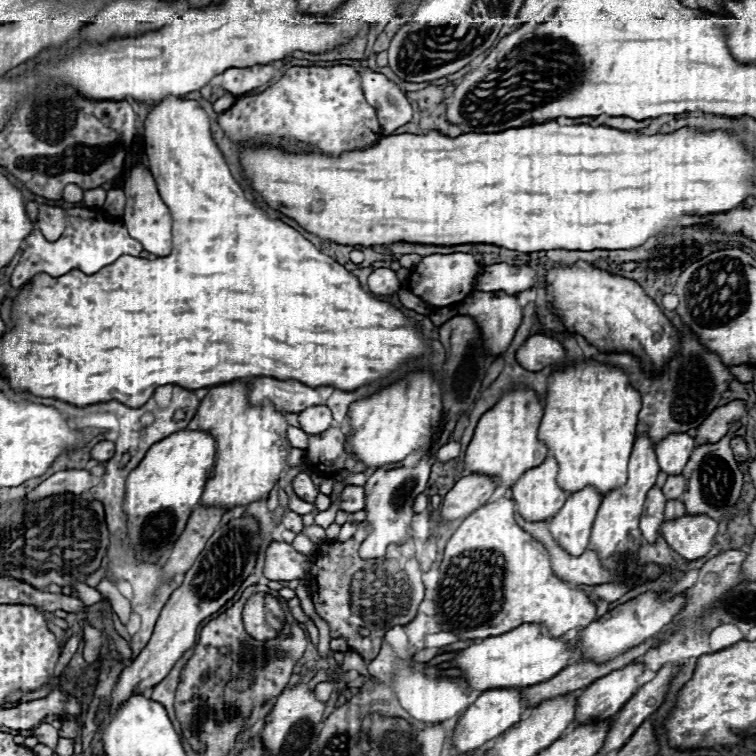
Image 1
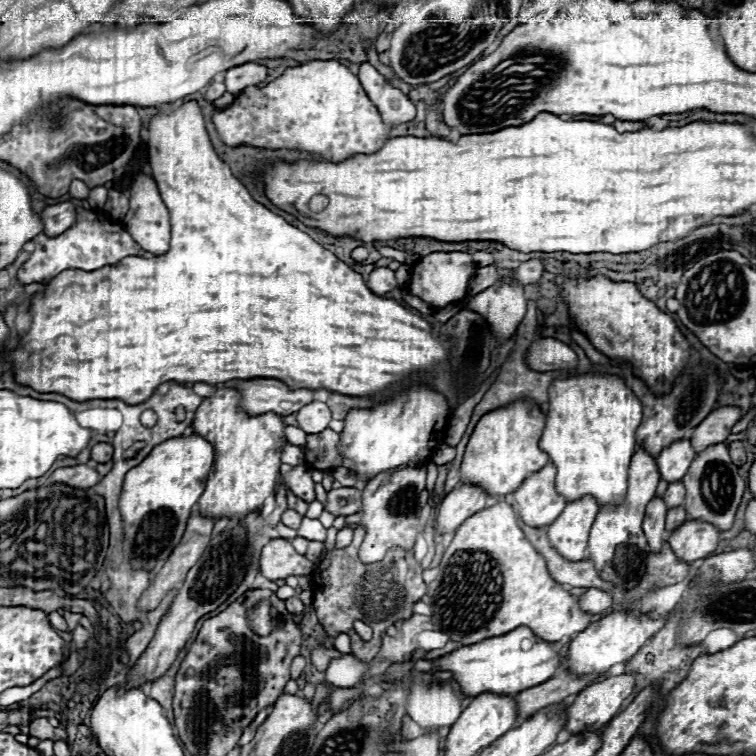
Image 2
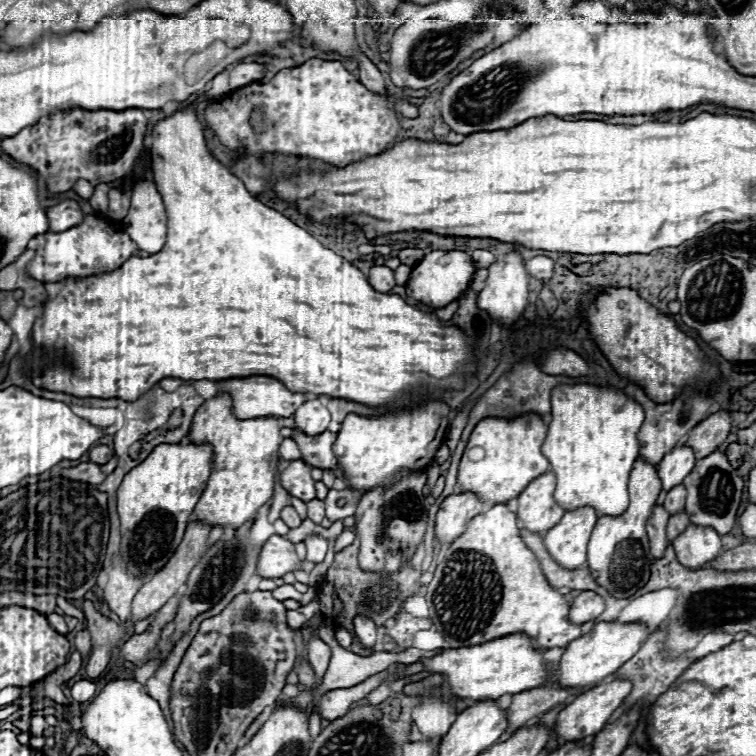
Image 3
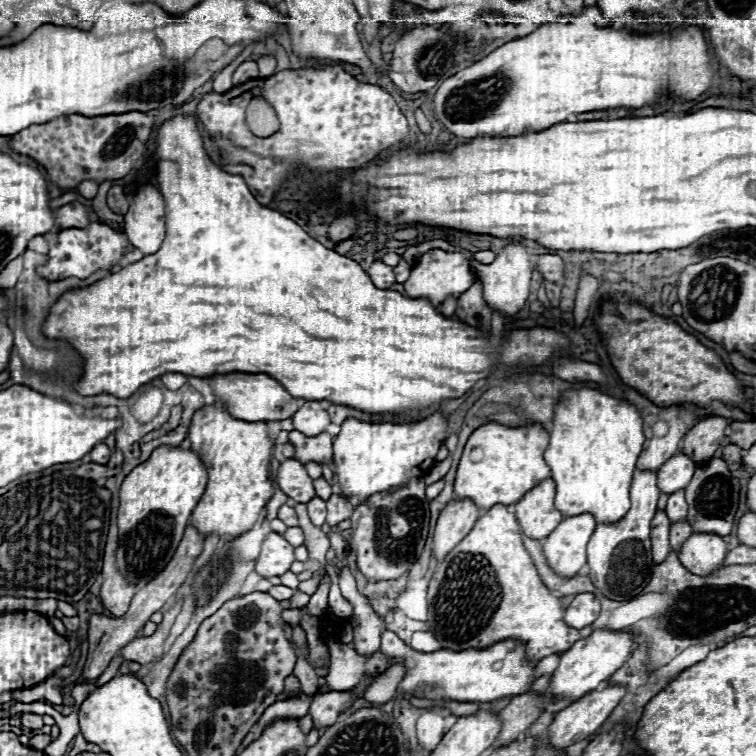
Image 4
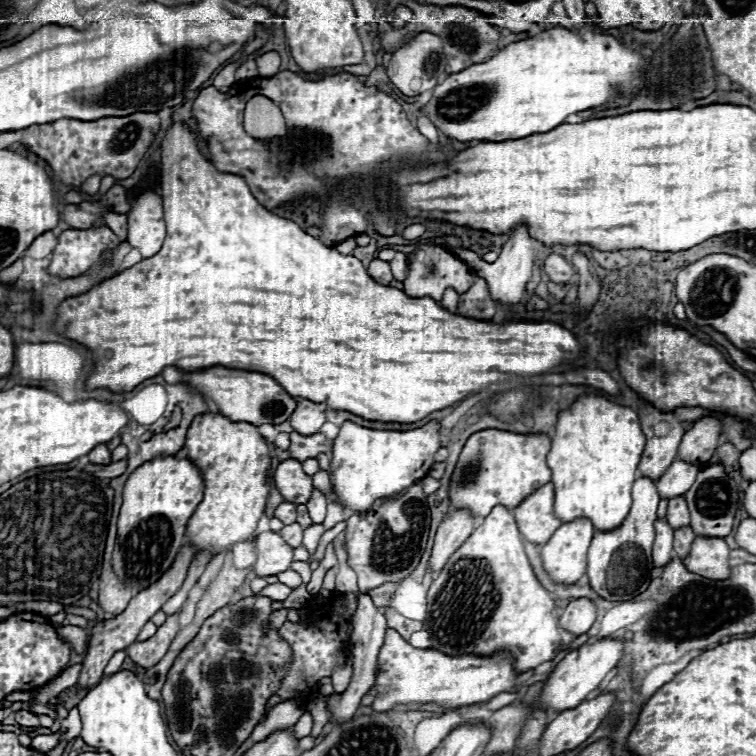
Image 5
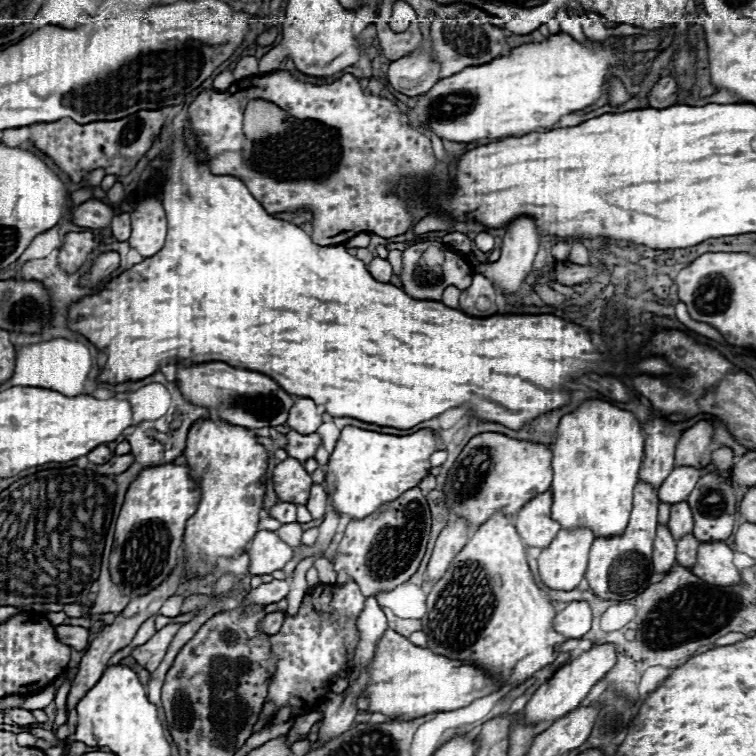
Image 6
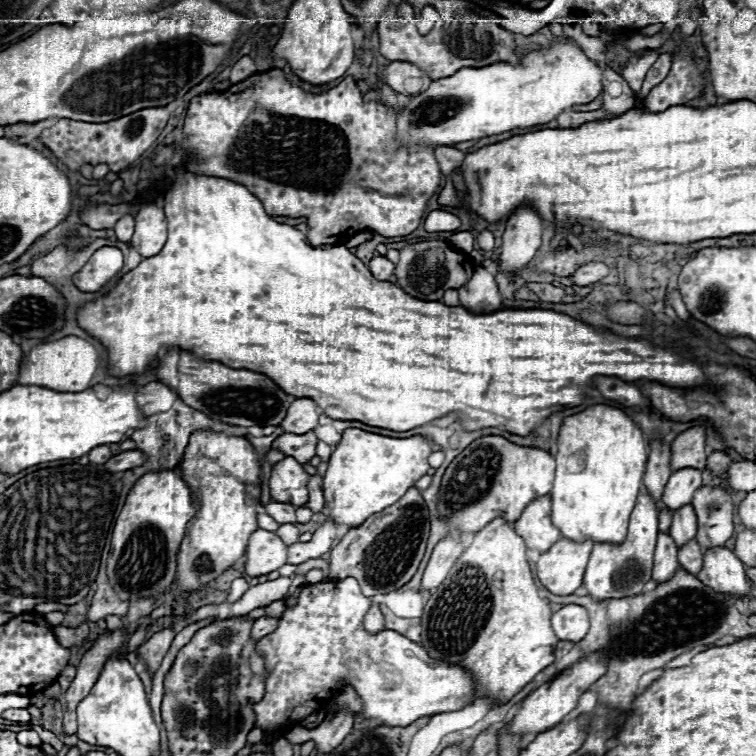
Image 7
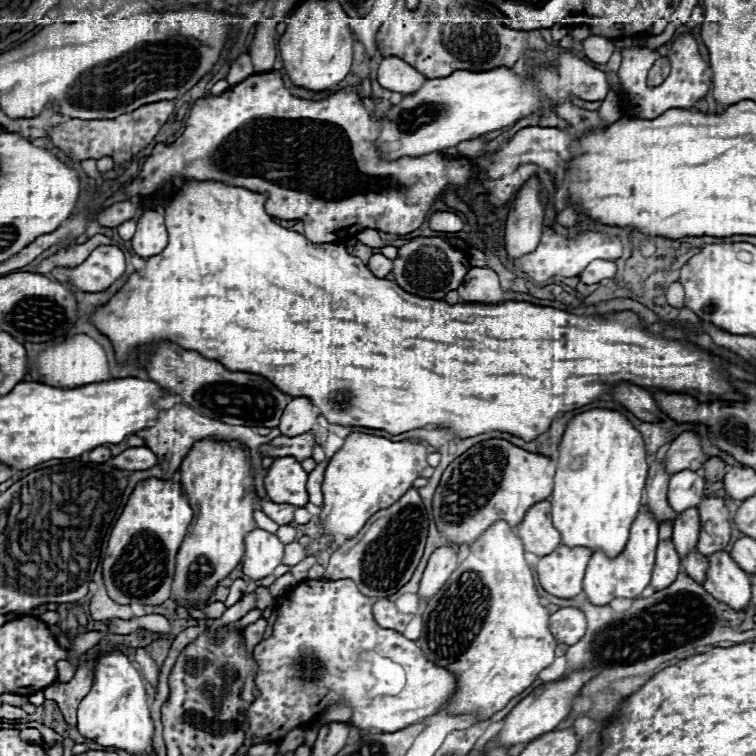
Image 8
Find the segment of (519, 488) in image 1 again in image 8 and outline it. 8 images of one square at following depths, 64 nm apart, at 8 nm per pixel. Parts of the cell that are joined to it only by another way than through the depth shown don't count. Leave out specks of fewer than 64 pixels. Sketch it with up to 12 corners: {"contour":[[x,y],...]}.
{"contour":[[548,500],[534,504],[516,532],[524,550],[548,556],[560,546]]}

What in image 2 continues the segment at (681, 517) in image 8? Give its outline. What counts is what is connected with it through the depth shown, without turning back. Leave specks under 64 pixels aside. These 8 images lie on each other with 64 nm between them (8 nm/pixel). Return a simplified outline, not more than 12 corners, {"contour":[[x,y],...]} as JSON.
{"contour":[[682,482],[670,484],[664,494],[668,508],[682,506],[686,496]]}

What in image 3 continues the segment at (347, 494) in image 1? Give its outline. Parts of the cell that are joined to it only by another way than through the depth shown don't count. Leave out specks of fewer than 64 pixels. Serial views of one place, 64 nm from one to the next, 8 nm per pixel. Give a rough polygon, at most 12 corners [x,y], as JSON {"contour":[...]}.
{"contour":[[330,490],[326,518],[330,522],[354,516],[358,494]]}

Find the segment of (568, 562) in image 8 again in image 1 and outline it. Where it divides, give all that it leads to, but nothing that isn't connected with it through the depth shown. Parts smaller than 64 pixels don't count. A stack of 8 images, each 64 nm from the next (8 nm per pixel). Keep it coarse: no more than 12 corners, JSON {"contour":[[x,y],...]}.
{"contour":[[568,496],[550,520],[552,538],[572,556],[588,548],[602,496]]}

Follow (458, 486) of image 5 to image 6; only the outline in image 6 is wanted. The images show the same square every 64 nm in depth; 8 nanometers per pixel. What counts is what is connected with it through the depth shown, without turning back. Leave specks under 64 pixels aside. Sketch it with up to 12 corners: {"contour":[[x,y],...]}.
{"contour":[[474,436],[448,470],[452,518],[514,516],[552,484],[552,450]]}

